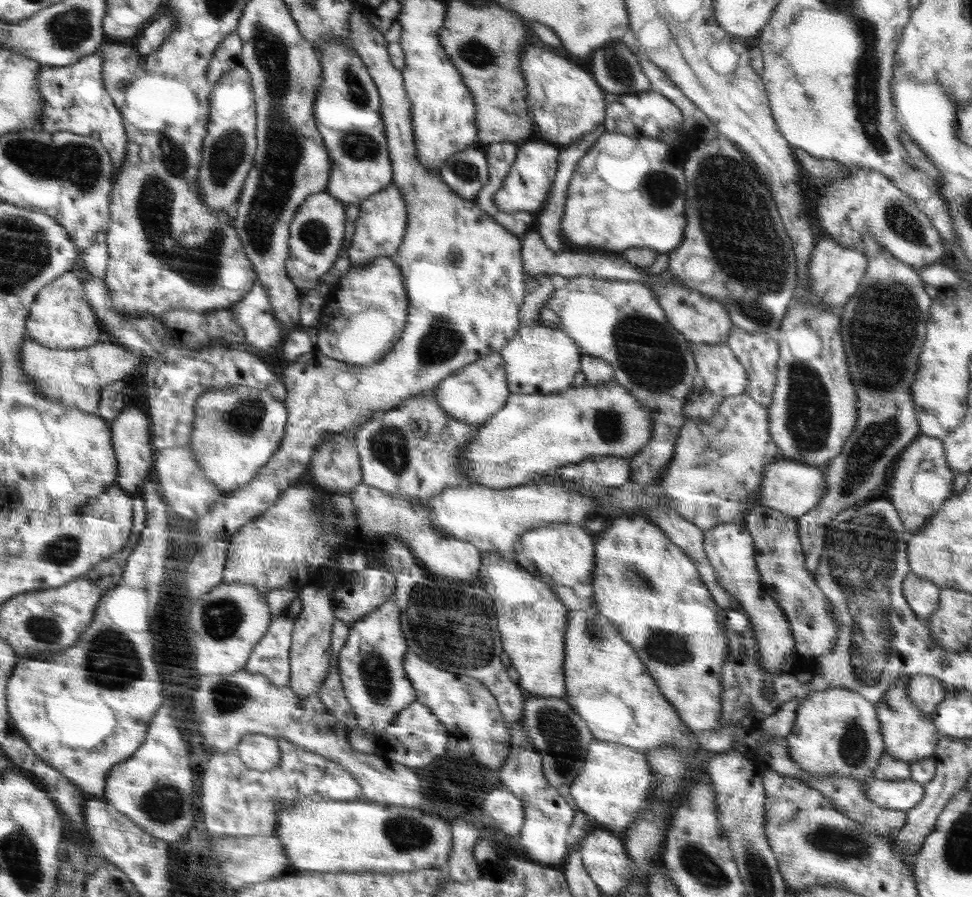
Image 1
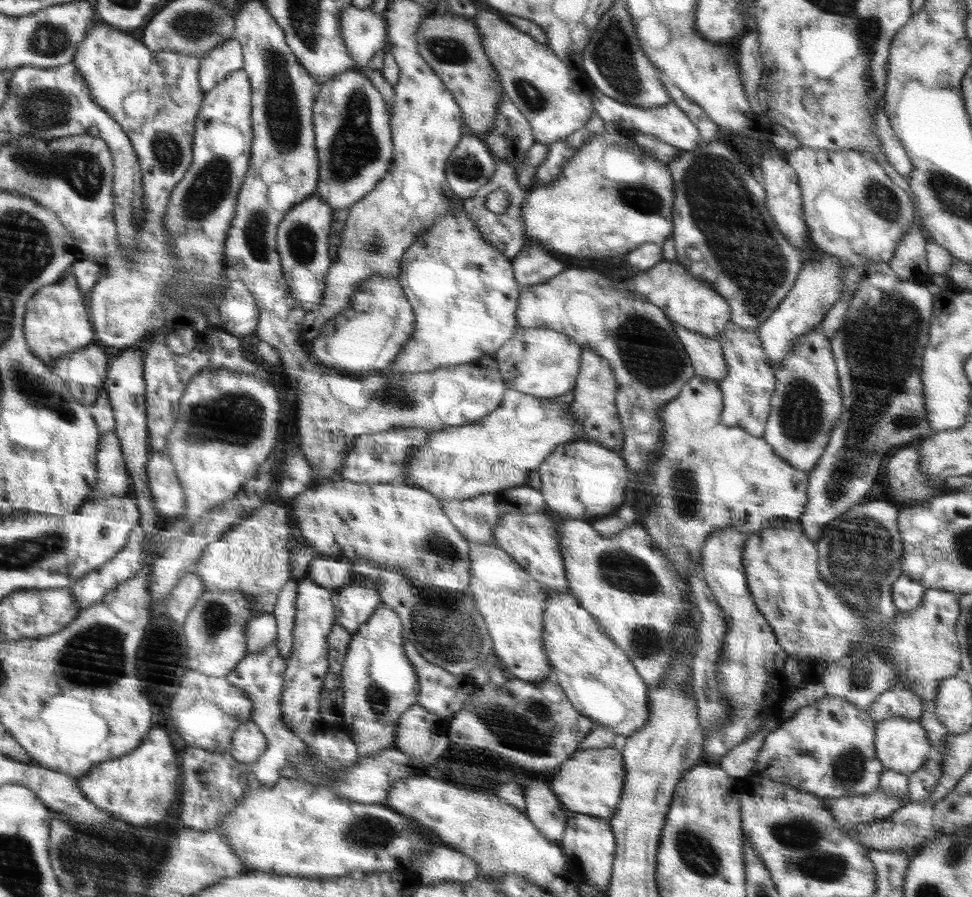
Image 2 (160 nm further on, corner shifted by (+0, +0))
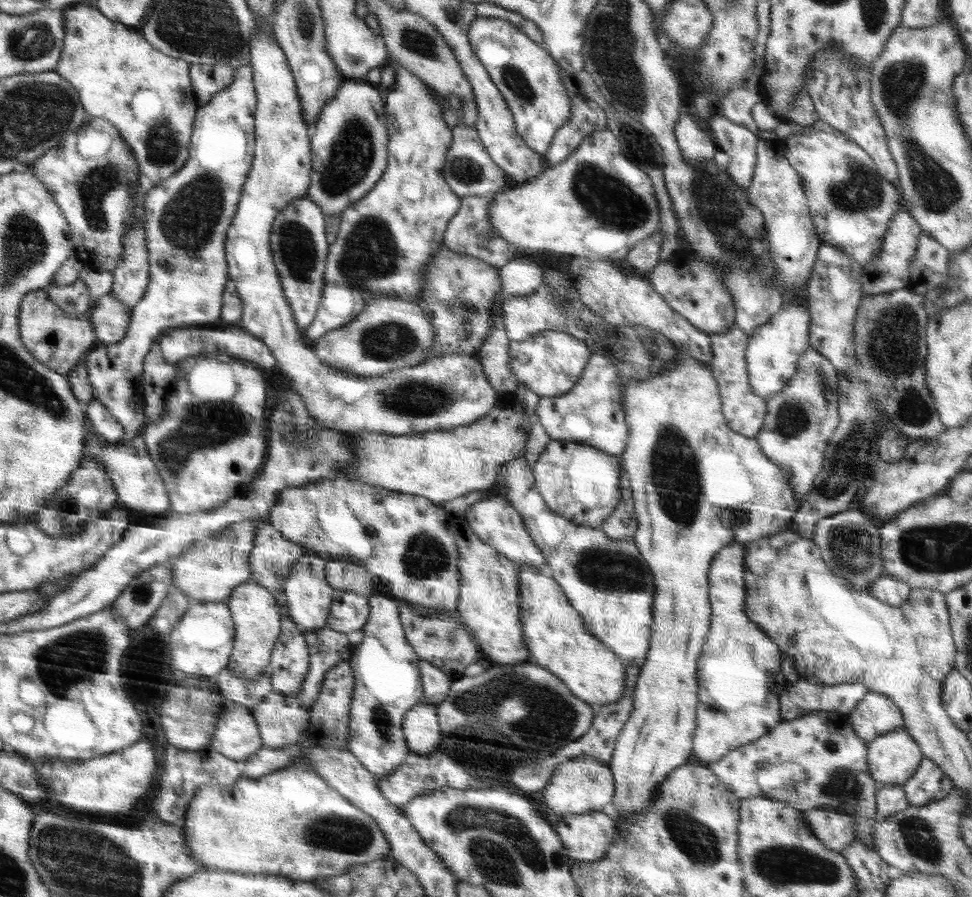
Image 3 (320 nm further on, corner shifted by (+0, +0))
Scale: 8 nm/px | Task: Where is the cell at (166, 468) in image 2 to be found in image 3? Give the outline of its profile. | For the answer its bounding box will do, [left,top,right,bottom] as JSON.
[82,430,172,515]

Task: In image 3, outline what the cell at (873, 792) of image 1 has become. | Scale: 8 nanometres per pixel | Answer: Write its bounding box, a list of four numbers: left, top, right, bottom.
[807,808,856,852]

